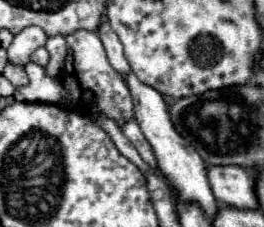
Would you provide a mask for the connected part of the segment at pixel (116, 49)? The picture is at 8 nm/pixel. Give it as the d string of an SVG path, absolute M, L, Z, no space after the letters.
M100 25L98 35L100 35L102 43L104 43L104 49L106 49L106 55L108 55L110 65L112 65L122 77L126 77L126 75L130 73L130 65L128 65L128 61L126 61L126 57L124 57L124 53L122 53L122 43L118 41L118 35L110 29L110 25Z

